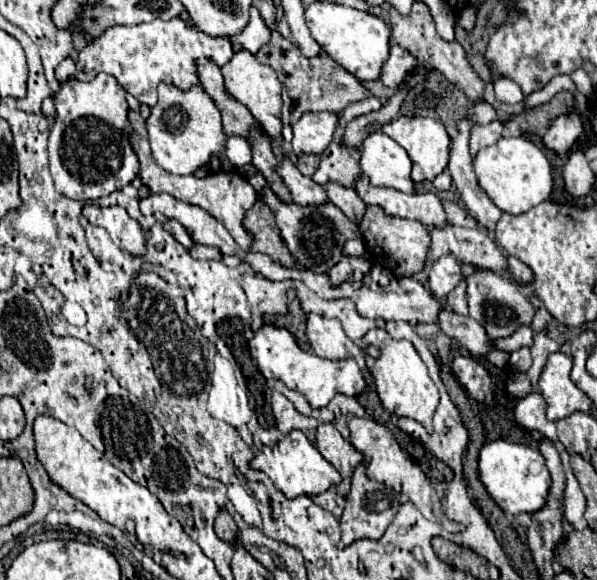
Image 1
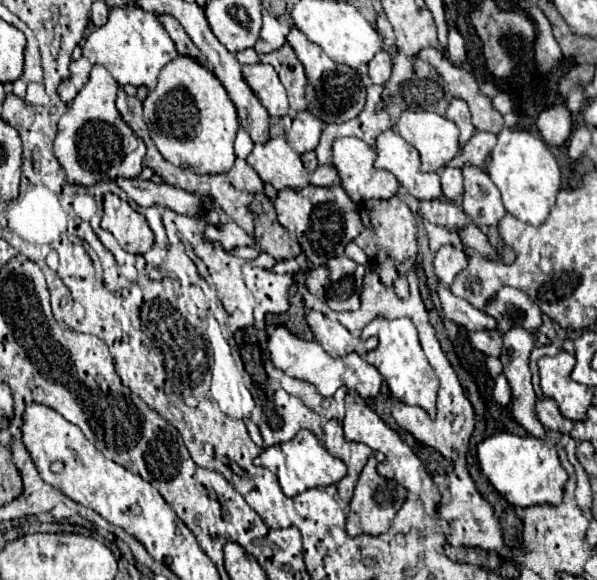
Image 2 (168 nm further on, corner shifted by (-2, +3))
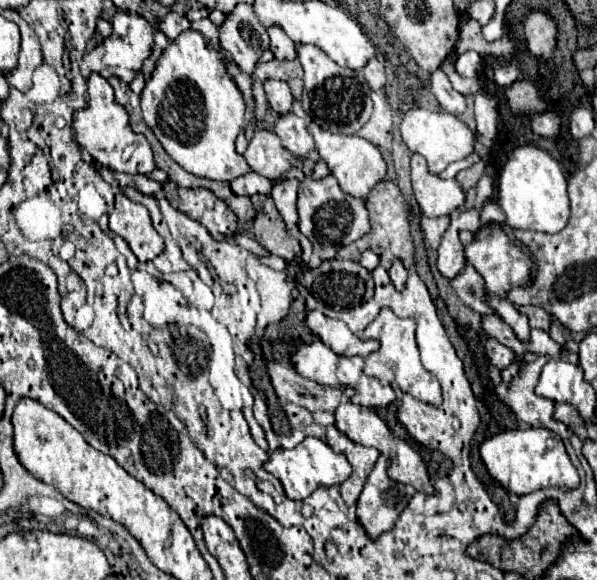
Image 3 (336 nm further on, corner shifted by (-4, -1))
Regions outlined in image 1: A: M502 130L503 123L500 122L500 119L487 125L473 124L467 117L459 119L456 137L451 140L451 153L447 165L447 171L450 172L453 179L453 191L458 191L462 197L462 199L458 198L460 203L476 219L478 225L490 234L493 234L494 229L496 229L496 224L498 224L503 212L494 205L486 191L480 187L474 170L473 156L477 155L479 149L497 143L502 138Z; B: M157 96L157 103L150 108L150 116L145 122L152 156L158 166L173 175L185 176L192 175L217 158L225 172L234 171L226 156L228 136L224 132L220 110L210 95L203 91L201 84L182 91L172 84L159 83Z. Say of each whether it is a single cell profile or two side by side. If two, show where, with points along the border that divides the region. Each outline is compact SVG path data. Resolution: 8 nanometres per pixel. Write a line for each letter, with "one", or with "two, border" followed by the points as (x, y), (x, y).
A: two, border (473, 124), (470, 127), (468, 140), (468, 149), (473, 155)
B: one

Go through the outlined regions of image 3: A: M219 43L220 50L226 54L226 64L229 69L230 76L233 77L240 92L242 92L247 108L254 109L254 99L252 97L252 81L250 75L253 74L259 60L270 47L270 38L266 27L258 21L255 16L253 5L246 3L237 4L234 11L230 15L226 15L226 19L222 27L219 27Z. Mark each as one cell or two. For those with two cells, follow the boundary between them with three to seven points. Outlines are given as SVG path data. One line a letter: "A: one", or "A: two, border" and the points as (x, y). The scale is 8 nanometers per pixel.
A: two, border (227, 58), (244, 74), (249, 75)

